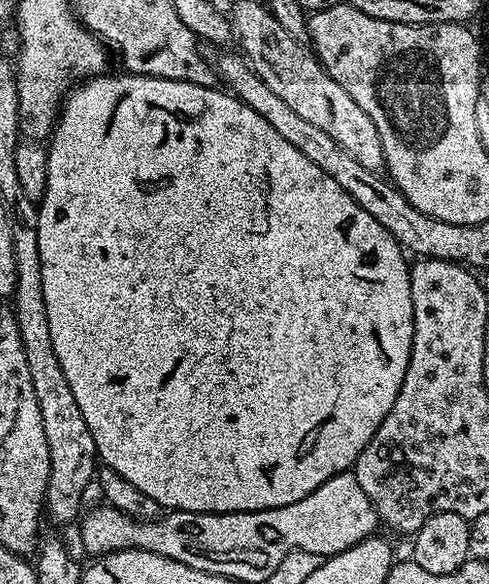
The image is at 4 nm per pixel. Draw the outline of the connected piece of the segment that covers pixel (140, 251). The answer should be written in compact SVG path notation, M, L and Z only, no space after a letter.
M101 74L91 77L79 86L73 87L63 101L56 127L47 141L48 165L46 166L46 194L38 206L38 258L42 262L42 294L46 298L46 318L50 318L50 339L54 342L54 354L58 354L58 362L62 366L62 374L66 374L66 382L70 382L70 391L82 410L82 418L86 418L86 426L90 426L90 434L94 434L96 455L103 467L112 468L126 482L138 486L142 494L154 498L161 509L177 512L261 512L271 508L285 508L318 490L330 478L339 472L347 472L356 463L356 459L366 450L370 438L382 426L386 414L390 414L390 406L394 406L394 398L402 390L402 378L406 378L406 366L412 353L414 338L414 302L410 294L410 260L400 243L374 222L330 174L318 170L302 150L294 150L258 110L243 104L240 99L227 90L219 87L207 88L194 82L178 82L170 78L154 78L153 76L108 76Z

